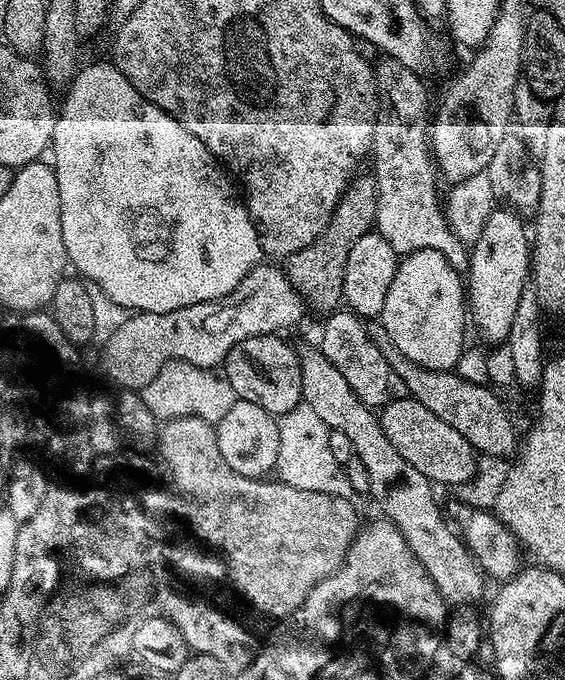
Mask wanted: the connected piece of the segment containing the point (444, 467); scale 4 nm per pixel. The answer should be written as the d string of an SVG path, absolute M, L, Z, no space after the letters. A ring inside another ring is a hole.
M411 398L395 400L379 409L380 425L382 430L386 430L386 438L394 445L394 450L414 466L414 470L419 470L421 474L426 474L426 478L432 481L433 485L451 484L457 486L469 483L473 475L476 474L478 453L476 449L458 434L438 414L430 414L422 402Z

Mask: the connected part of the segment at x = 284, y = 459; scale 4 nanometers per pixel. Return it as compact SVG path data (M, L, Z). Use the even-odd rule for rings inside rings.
M302 402L294 410L287 412L285 416L279 417L278 462L274 469L279 483L286 486L294 486L294 490L314 490L331 496L344 496L351 493L352 487L350 482L344 479L344 469L341 461L339 459L336 461L336 456L332 453L331 438L333 439L330 435L330 429L324 425L322 418L318 418L318 414L314 414L314 410L309 404Z

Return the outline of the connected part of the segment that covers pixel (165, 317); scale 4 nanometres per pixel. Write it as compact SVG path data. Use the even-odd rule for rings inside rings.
M261 262L250 270L250 274L246 274L246 278L242 278L242 282L238 282L236 289L222 298L218 298L217 300L207 300L206 302L198 302L194 306L182 306L182 310L170 310L166 314L136 312L135 314L129 315L128 320L124 322L112 336L107 337L105 344L108 345L104 348L104 372L110 379L113 380L114 383L120 384L116 386L119 386L121 389L143 390L147 384L159 374L162 368L172 361L184 361L186 363L192 363L196 367L216 370L223 365L225 358L227 358L230 354L230 350L234 350L234 346L238 346L238 342L246 342L246 338L254 338L255 336L270 336L273 334L283 333L283 328L294 327L295 324L303 318L304 312L306 313L305 299L296 291L295 288L293 288L291 282L288 280L285 269L280 266L275 268L272 264Z

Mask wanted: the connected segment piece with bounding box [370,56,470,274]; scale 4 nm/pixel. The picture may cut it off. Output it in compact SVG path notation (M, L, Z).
M381 57L374 66L377 92L376 135L370 156L376 159L374 177L377 184L377 216L375 231L390 242L390 246L398 254L417 252L418 250L438 250L438 254L446 254L450 266L461 274L468 271L469 249L452 233L452 226L442 207L442 200L436 197L434 176L434 157L429 151L430 140L430 108L428 112L428 92L421 79L423 77L409 67L403 66L396 59Z

